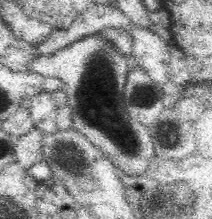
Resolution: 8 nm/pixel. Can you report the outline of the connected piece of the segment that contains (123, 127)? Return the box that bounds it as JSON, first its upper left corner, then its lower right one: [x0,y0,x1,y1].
[27,35,155,176]

